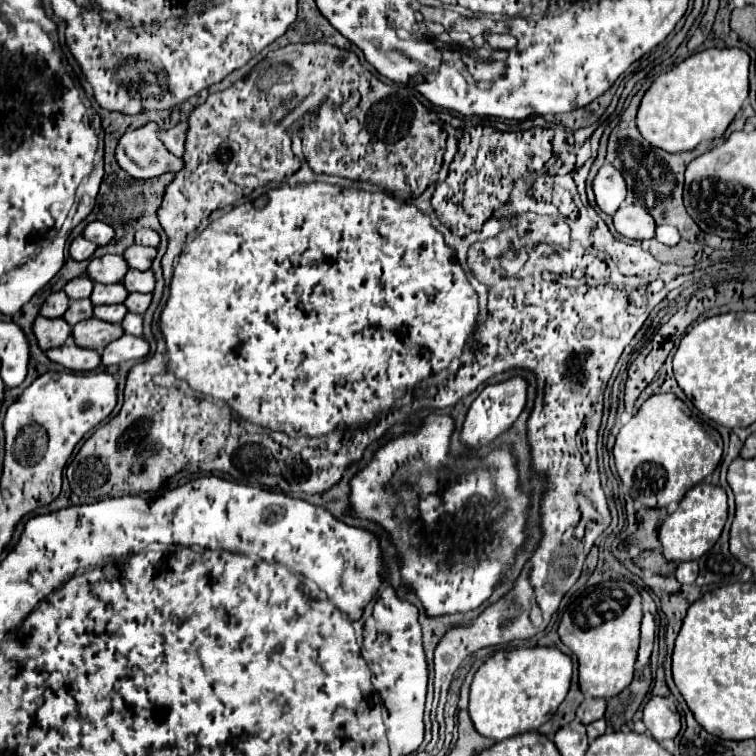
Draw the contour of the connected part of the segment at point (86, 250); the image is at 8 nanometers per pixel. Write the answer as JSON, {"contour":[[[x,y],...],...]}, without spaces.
{"contour":[[[79,235],[79,237],[75,237],[75,239],[71,241],[71,245],[69,245],[69,255],[71,255],[71,259],[75,259],[75,261],[83,261],[83,259],[89,259],[95,249],[97,249],[95,243],[91,243],[91,241],[87,241],[87,239],[83,239],[83,237]]]}

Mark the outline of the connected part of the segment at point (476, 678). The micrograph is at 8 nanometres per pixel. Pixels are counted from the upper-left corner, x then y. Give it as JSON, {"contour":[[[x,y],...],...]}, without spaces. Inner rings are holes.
{"contour":[[[517,647],[497,651],[473,675],[469,715],[475,729],[489,739],[501,741],[519,733],[535,731],[557,711],[571,685],[573,663],[559,649]]]}

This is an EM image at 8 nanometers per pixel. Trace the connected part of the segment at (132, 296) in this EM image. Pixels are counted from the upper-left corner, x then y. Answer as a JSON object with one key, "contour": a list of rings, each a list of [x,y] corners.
{"contour":[[[129,293],[125,301],[129,313],[145,313],[149,303],[151,303],[151,295],[147,293]]]}

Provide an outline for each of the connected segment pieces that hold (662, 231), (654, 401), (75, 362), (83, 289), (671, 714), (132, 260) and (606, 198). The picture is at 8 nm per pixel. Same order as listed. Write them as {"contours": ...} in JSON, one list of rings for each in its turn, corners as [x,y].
{"contours":[[[[661,225],[655,229],[655,239],[663,245],[677,245],[679,243],[679,231],[671,225]]],[[[673,393],[651,395],[637,415],[621,427],[615,439],[613,457],[623,487],[645,507],[661,509],[673,501],[679,503],[683,495],[711,475],[721,461],[723,451],[697,421],[683,413],[681,405],[683,401]]],[[[65,343],[59,349],[49,349],[45,355],[53,361],[59,363],[71,371],[93,371],[101,365],[101,355],[93,349],[83,349],[75,343]]],[[[85,275],[71,279],[71,281],[63,287],[63,291],[67,293],[67,297],[69,297],[71,301],[75,301],[75,299],[87,299],[87,297],[91,295],[91,289],[93,289],[93,283],[91,283],[91,279],[85,277]]],[[[651,697],[643,709],[643,723],[655,741],[675,739],[681,729],[677,707],[665,697]]],[[[131,245],[125,249],[123,257],[127,261],[127,265],[131,269],[139,269],[139,271],[147,271],[151,267],[151,261],[155,257],[155,249],[153,247],[143,247],[143,245]]],[[[609,163],[597,171],[593,179],[593,191],[595,191],[595,201],[599,209],[607,215],[613,215],[627,195],[623,175]]]]}

